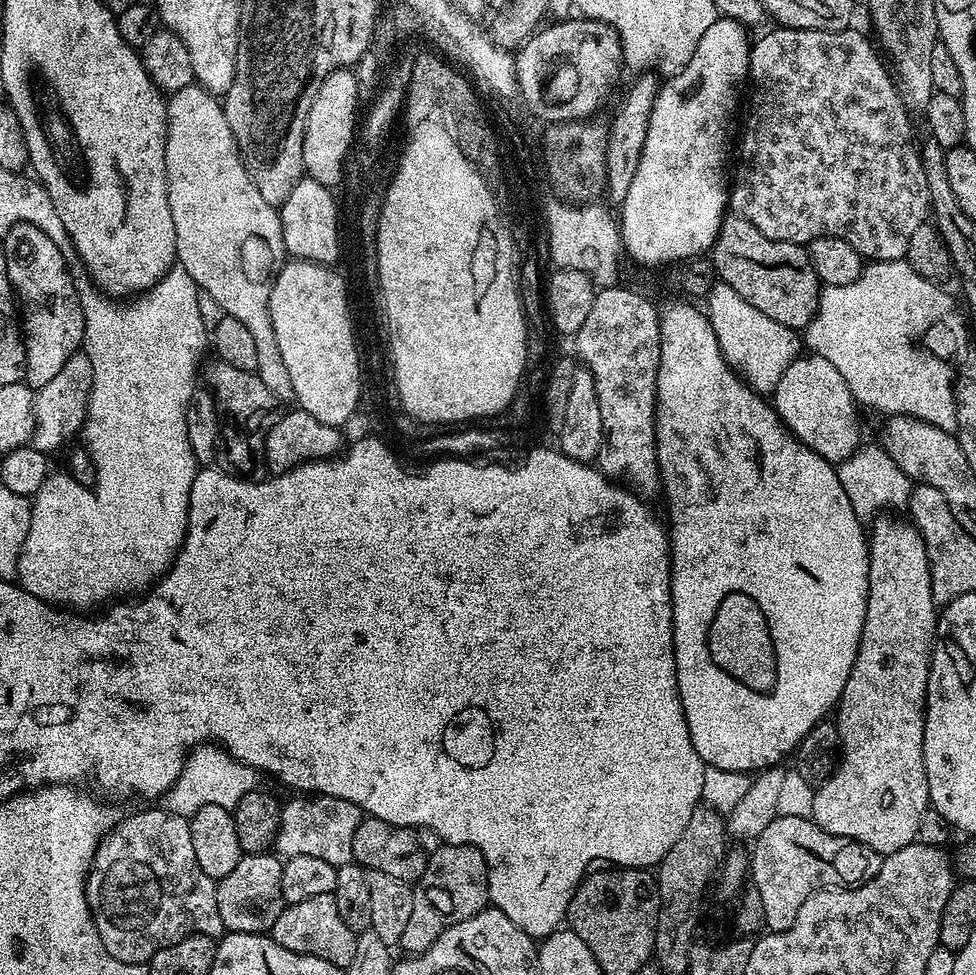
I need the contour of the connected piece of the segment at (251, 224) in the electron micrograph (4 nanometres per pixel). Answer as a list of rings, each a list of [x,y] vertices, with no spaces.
[[[195,83],[186,86],[182,90],[171,93],[166,100],[168,106],[168,137],[166,138],[166,178],[168,179],[168,201],[170,202],[170,218],[174,218],[174,234],[176,235],[176,258],[179,267],[186,270],[186,274],[190,278],[194,278],[197,289],[205,297],[207,295],[221,309],[223,315],[230,318],[238,318],[238,322],[242,322],[242,326],[246,326],[246,330],[250,330],[251,336],[254,338],[258,353],[258,366],[256,367],[256,375],[262,378],[262,383],[276,395],[277,400],[281,402],[291,401],[293,399],[292,387],[288,381],[286,374],[286,362],[282,362],[282,352],[278,350],[278,338],[274,338],[274,326],[270,318],[270,290],[272,289],[272,281],[277,272],[280,271],[286,260],[284,243],[282,242],[282,226],[280,225],[280,213],[270,202],[266,202],[266,198],[262,198],[262,194],[258,194],[258,186],[254,186],[254,182],[250,178],[250,174],[246,170],[246,166],[240,160],[240,147],[236,145],[234,134],[230,130],[230,122],[226,122],[226,114],[224,113],[221,101],[217,99],[213,93],[208,92],[205,88],[197,86]]]

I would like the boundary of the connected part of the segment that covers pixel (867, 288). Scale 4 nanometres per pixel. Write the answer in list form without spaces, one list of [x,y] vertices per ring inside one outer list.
[[[907,259],[903,260],[877,260],[875,262],[865,263],[863,270],[850,282],[850,286],[824,286],[820,289],[820,305],[816,311],[816,317],[808,323],[808,327],[803,329],[802,336],[808,343],[807,351],[813,356],[826,358],[826,362],[832,363],[834,370],[846,378],[846,386],[850,386],[852,396],[857,405],[873,408],[876,412],[881,412],[884,418],[894,416],[909,416],[915,420],[921,420],[927,424],[938,426],[946,432],[952,432],[956,427],[956,385],[954,383],[954,368],[951,363],[943,356],[935,356],[933,352],[924,347],[924,336],[938,321],[945,319],[952,308],[952,300],[948,297],[948,292],[944,286],[938,286],[937,281],[922,278],[914,266],[910,266]]]

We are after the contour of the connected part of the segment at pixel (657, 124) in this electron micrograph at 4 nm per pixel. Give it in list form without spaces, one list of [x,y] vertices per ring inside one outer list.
[[[717,18],[714,26],[702,34],[702,42],[694,50],[690,62],[681,72],[676,72],[673,76],[667,77],[660,85],[660,92],[656,96],[654,110],[650,112],[650,126],[646,130],[646,142],[642,148],[642,158],[638,162],[638,171],[634,173],[634,182],[630,182],[630,190],[626,190],[626,198],[623,204],[619,205],[618,223],[620,226],[620,238],[622,248],[625,253],[628,252],[640,264],[649,264],[656,268],[659,264],[663,266],[672,266],[677,262],[688,262],[693,258],[700,258],[711,249],[712,243],[716,241],[716,235],[720,229],[720,224],[724,221],[726,209],[730,204],[730,176],[724,173],[724,163],[728,160],[728,115],[736,108],[736,99],[740,96],[740,87],[745,87],[748,80],[748,59],[752,53],[750,47],[750,36],[748,40],[749,29],[737,20],[727,18]]]

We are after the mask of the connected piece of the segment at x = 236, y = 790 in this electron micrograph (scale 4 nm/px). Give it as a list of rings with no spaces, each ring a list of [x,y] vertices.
[[[215,743],[201,744],[189,751],[180,777],[166,793],[166,807],[169,812],[189,818],[202,810],[202,806],[222,806],[232,810],[246,794],[257,791],[256,779],[256,769],[246,766],[241,760],[235,760]]]

